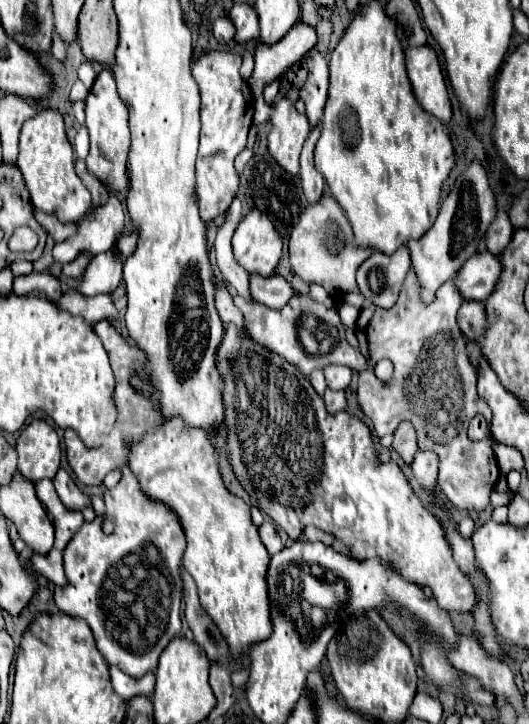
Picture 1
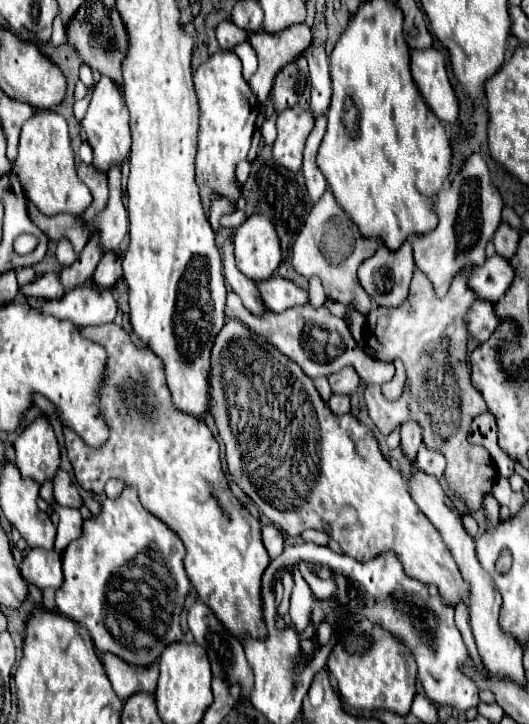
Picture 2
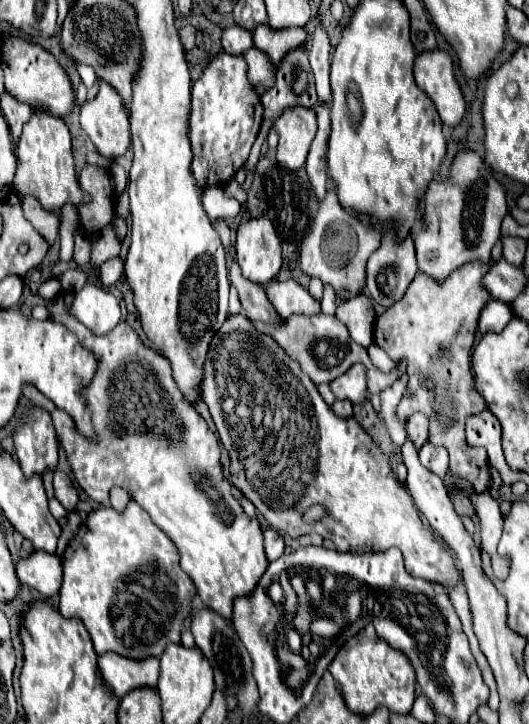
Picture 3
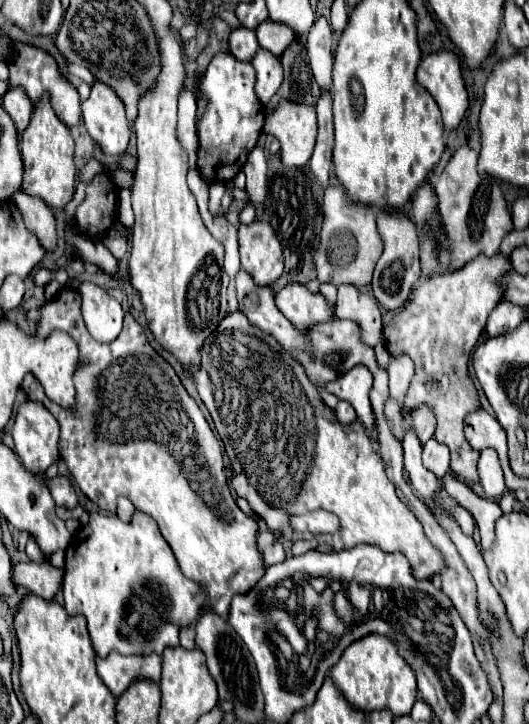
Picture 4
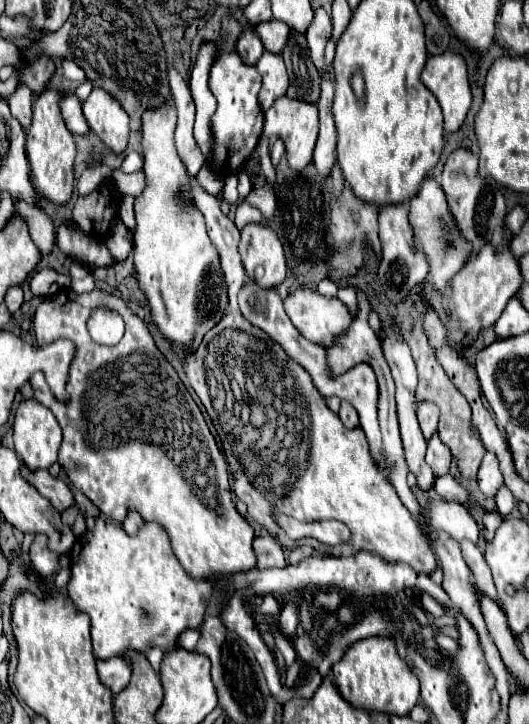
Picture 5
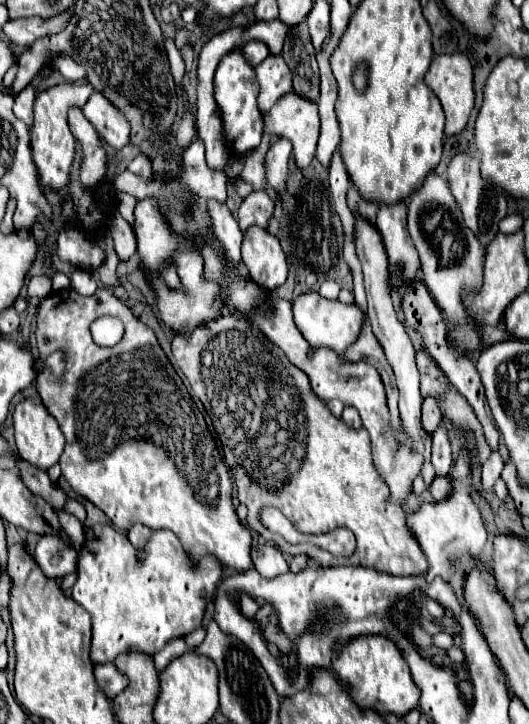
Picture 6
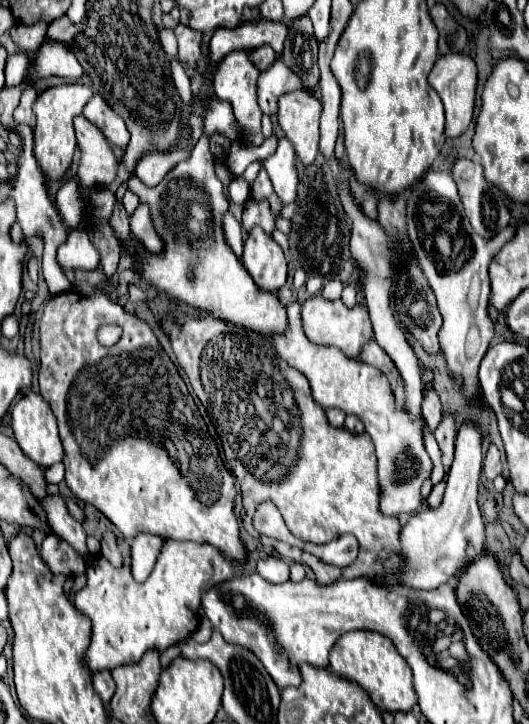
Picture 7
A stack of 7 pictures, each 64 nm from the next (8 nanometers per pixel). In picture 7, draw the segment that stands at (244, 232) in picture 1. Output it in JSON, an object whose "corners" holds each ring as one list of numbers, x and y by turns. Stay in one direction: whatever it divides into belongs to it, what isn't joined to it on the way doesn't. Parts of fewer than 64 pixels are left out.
{"corners":[[252,228,244,240,242,264,256,282,258,288,266,292,278,292,286,284,286,258,282,248,262,230]]}

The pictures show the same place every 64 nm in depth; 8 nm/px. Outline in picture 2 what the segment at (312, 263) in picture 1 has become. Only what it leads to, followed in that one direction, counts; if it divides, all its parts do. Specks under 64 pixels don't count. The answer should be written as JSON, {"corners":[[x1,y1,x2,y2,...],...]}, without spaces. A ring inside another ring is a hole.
{"corners":[[326,190,324,196,308,212,304,226,292,244,292,266,300,276,308,280,312,276,318,276,330,300,354,304,360,314,368,314,372,304,364,288,360,288,356,270,366,258,370,258,376,252,376,248,376,240,364,240,360,232,356,232,352,220,348,220,348,214,336,204,332,192],[332,220,336,220,336,224]]}

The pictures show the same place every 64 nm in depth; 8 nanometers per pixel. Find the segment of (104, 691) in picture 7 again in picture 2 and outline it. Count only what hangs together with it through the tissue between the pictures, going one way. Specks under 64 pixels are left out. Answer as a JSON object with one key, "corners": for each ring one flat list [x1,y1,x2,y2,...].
{"corners":[[108,654,102,656,102,664,114,686,114,692,122,700,126,700,138,692,152,694,156,690,156,680,158,680,156,664,152,664,150,668,136,668,136,666,124,664,124,660,120,660,116,656,108,656]]}

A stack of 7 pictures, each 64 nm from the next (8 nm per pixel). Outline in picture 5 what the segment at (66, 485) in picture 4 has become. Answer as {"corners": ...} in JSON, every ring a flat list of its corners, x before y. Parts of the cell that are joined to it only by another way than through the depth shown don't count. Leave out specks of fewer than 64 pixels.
{"corners":[[22,468,24,478,34,484,38,488,38,492,42,492,42,496,48,496,48,500,52,502,52,506,62,512,70,506,74,506,74,496,68,488,68,484,60,478,52,478,48,474,48,470,40,470,40,472,28,472,28,468]]}

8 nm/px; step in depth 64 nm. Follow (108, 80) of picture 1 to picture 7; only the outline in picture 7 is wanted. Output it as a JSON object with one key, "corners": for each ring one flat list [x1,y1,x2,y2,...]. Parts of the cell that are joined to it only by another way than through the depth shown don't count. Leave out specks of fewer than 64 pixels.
{"corners":[[94,94,90,98,90,102,84,106,82,112,92,124,98,126,98,130,106,136,106,140,118,148,126,148,128,146,128,130,124,120,104,102,104,98,100,94]]}

